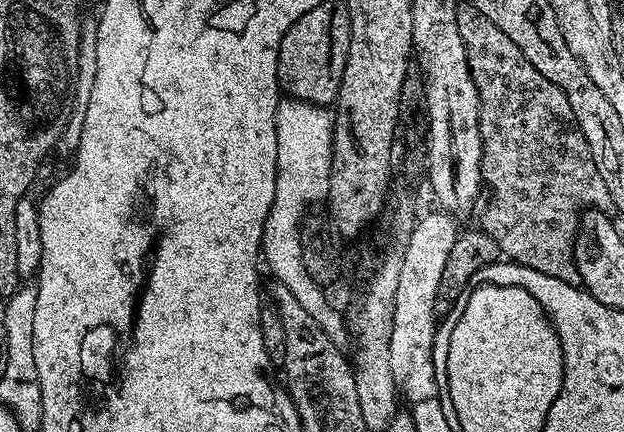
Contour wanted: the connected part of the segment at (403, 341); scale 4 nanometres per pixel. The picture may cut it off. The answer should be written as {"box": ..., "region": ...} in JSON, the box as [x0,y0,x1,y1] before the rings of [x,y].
{"box":[389,211,459,404],"region":[[[443,211],[421,215],[416,222],[410,237],[402,248],[403,257],[400,276],[397,279],[397,292],[394,298],[393,332],[389,341],[389,363],[392,366],[398,390],[410,400],[410,404],[431,400],[438,396],[435,381],[432,349],[435,344],[437,330],[436,298],[439,296],[442,270],[445,269],[446,258],[453,247],[459,232],[456,220]]]}

